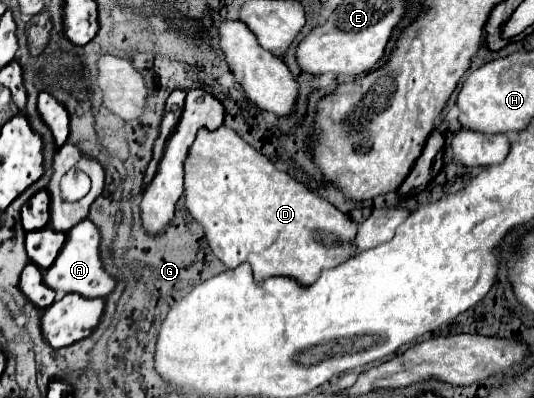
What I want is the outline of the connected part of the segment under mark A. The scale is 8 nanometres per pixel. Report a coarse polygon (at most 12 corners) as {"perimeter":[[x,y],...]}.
{"perimeter":[[89,219],[67,233],[43,271],[57,297],[107,297],[115,279],[99,259],[99,231]]}

